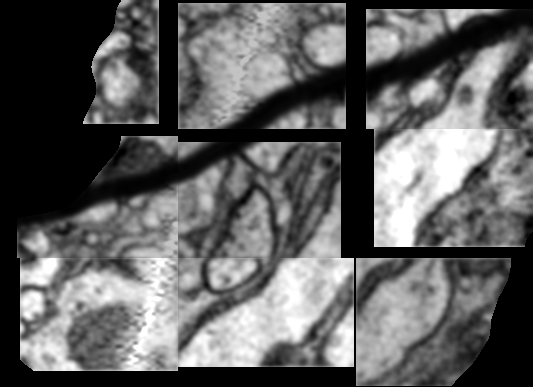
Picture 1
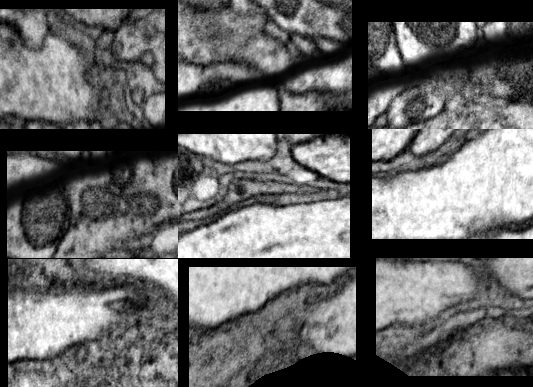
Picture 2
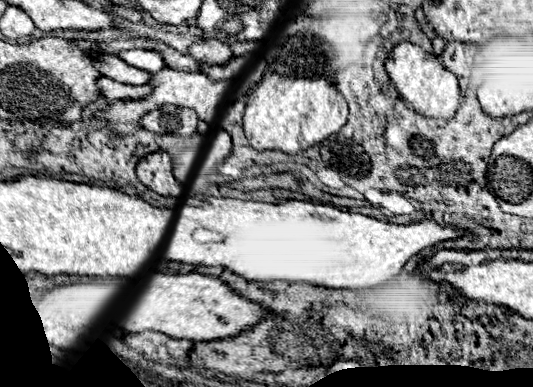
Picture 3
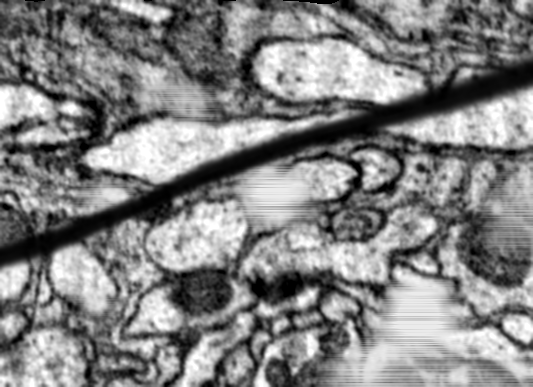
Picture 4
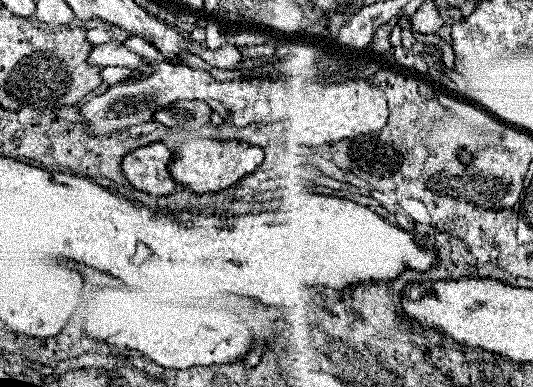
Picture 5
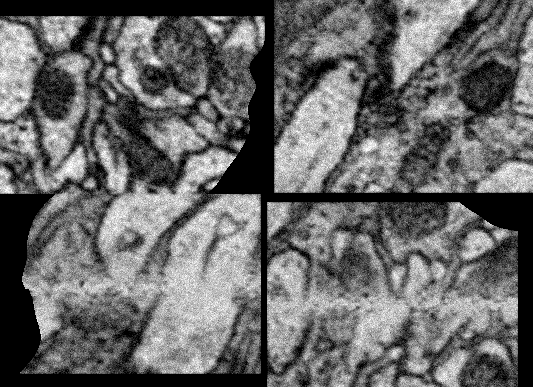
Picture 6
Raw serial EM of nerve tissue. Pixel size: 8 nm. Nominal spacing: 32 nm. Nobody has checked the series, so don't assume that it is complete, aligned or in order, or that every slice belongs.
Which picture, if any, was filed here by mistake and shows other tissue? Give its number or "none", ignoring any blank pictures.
none

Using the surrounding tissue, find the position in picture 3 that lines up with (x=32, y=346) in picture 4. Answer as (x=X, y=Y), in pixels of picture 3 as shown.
(x=477, y=31)

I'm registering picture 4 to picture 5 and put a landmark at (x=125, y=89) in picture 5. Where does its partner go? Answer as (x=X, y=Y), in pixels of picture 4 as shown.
(x=412, y=247)

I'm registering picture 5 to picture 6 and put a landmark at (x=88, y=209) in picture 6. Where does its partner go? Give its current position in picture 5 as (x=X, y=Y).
(x=191, y=383)

